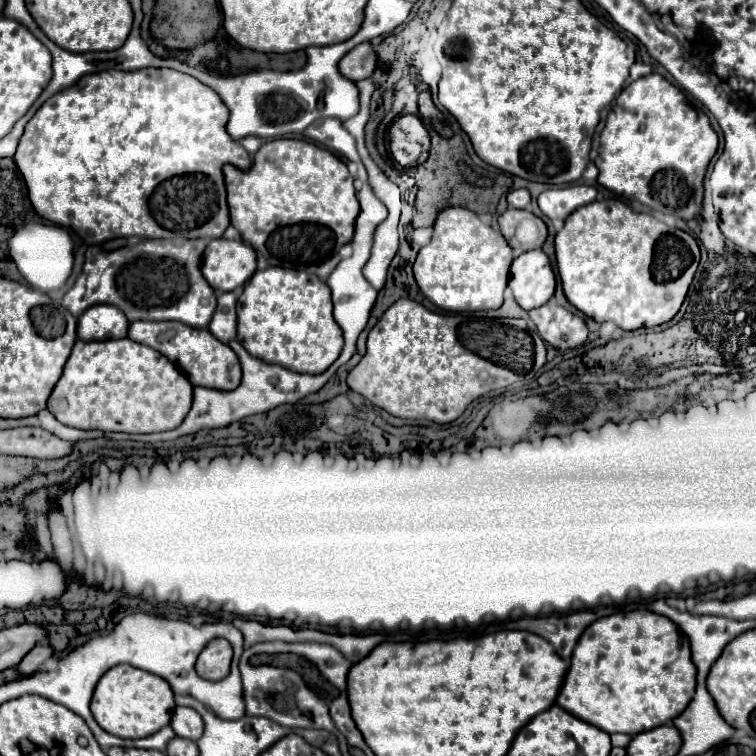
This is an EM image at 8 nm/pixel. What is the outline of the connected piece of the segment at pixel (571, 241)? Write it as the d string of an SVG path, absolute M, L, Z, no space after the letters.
M620 199L588 203L566 219L566 225L556 235L556 265L562 279L566 299L586 317L598 323L614 321L620 329L634 331L638 327L656 327L670 321L692 283L700 261L700 249L694 237L684 231L674 231L650 213L636 213Z

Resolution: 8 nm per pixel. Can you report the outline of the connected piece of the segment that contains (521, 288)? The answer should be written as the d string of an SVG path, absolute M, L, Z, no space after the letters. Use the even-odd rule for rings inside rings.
M540 249L518 255L510 267L508 287L522 309L530 311L544 305L556 289L550 259Z

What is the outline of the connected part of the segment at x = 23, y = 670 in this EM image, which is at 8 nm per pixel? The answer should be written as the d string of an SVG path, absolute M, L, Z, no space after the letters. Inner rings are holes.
M36 645L18 665L16 665L16 671L18 675L26 677L26 675L34 675L38 671L38 667L52 655L52 649L48 645Z

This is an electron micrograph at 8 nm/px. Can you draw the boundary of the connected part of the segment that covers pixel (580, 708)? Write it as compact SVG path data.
M648 609L614 613L594 621L578 639L556 703L578 719L584 719L608 733L636 735L644 729L660 727L676 719L676 715L688 707L696 689L696 667L690 657L690 643L680 643L682 639L684 637L676 623Z

